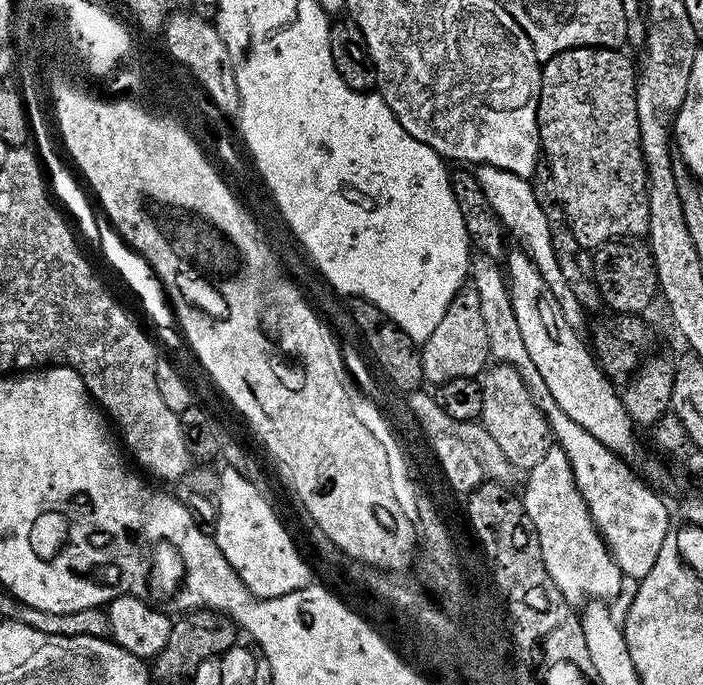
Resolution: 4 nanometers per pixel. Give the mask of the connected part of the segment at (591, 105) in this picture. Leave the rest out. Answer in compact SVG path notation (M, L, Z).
M589 46L587 48L568 48L557 56L543 61L540 70L540 101L538 102L538 130L540 131L540 143L543 155L546 157L548 169L552 171L552 177L556 183L556 193L560 196L560 205L564 207L564 219L568 222L568 228L582 242L582 246L589 250L595 250L600 245L611 240L623 240L625 238L644 238L648 234L648 175L644 165L644 155L640 145L640 127L638 126L638 106L636 105L636 78L637 65L632 64L628 56L623 56L623 51L606 48L603 46Z

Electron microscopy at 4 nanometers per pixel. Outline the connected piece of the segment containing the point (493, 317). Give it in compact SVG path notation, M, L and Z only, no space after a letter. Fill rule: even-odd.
M476 254L470 260L470 286L475 289L482 306L488 351L493 361L517 368L529 389L543 389L542 374L538 374L534 362L530 362L530 354L526 354L526 342L522 342L522 330L518 330L518 318L514 314L512 297L508 294L508 284L501 267L500 270L498 267L497 261L491 260L489 256Z

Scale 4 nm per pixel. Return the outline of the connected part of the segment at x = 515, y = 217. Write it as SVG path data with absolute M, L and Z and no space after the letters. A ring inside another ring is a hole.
M489 164L481 165L477 169L476 177L479 185L482 186L482 192L485 194L487 202L494 208L505 229L523 243L521 245L528 252L534 266L538 266L538 274L542 274L546 286L550 286L550 290L562 310L562 318L566 318L566 322L570 322L572 328L583 329L586 310L575 298L574 291L567 286L565 276L561 273L561 267L558 266L558 258L554 254L553 238L550 234L549 219L546 218L545 211L542 210L537 196L533 192L531 181L527 177L512 174L506 170L498 170L497 167Z

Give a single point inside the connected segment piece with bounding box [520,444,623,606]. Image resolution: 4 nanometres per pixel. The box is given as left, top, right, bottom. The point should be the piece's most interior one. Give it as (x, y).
(576, 556)

